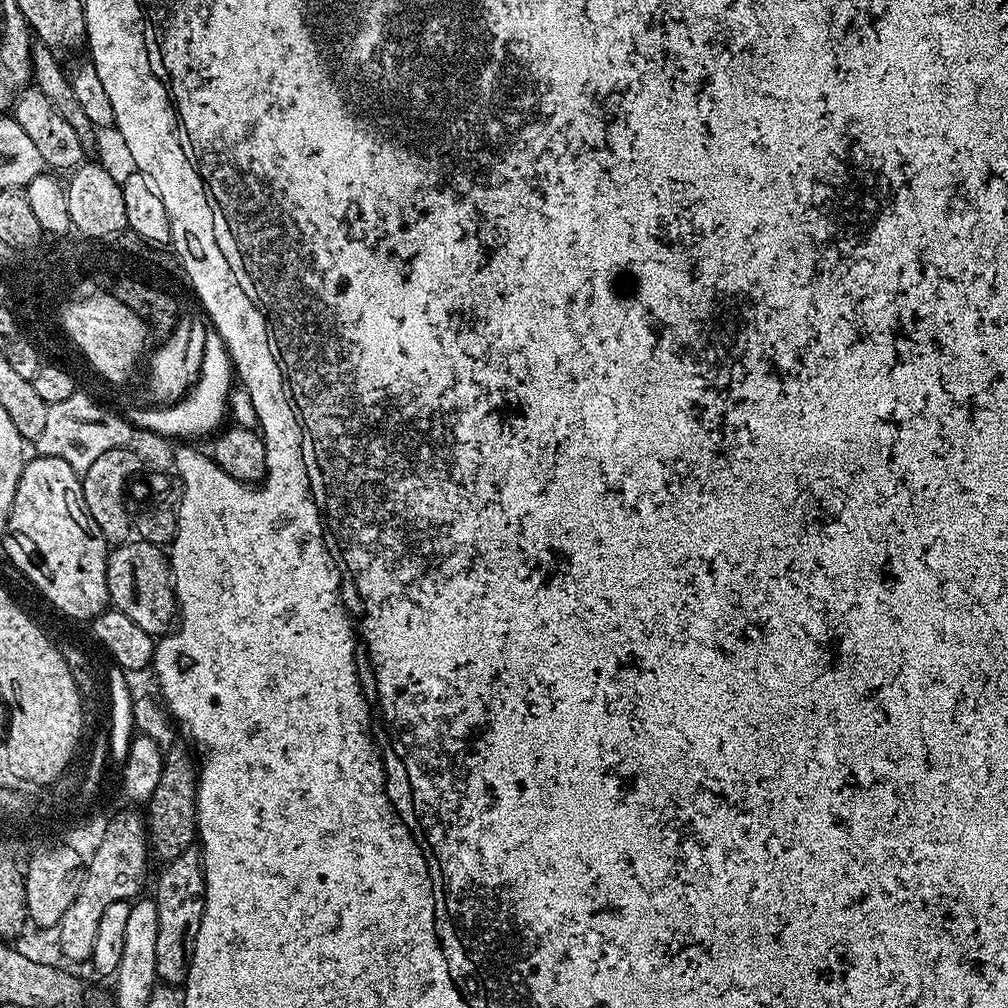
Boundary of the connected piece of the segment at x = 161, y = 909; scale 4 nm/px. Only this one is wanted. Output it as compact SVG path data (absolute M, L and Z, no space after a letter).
M199 847L187 848L163 865L156 880L154 899L158 906L158 954L156 975L165 984L183 985L192 965L194 942L204 913L204 861Z

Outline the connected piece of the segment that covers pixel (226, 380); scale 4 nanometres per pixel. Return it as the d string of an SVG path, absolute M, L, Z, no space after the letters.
M210 326L206 330L202 334L204 344L203 362L195 385L183 399L172 406L137 406L138 408L132 408L128 412L125 411L125 419L135 429L152 431L169 440L176 440L176 438L198 438L200 436L206 438L223 425L222 420L226 414L228 404L228 390L232 380L234 382L234 369L232 358L228 355L224 340L218 334L216 328Z

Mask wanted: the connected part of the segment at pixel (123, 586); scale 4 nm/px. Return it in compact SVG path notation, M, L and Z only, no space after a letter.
M136 538L113 547L108 554L106 582L108 598L115 611L134 618L134 622L154 638L173 631L178 620L176 589L172 586L169 557L161 545Z

